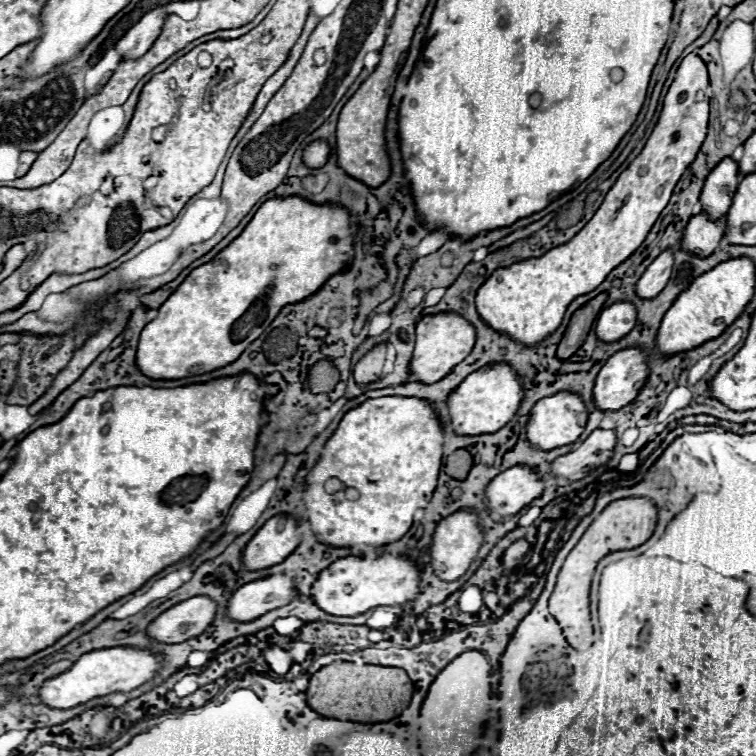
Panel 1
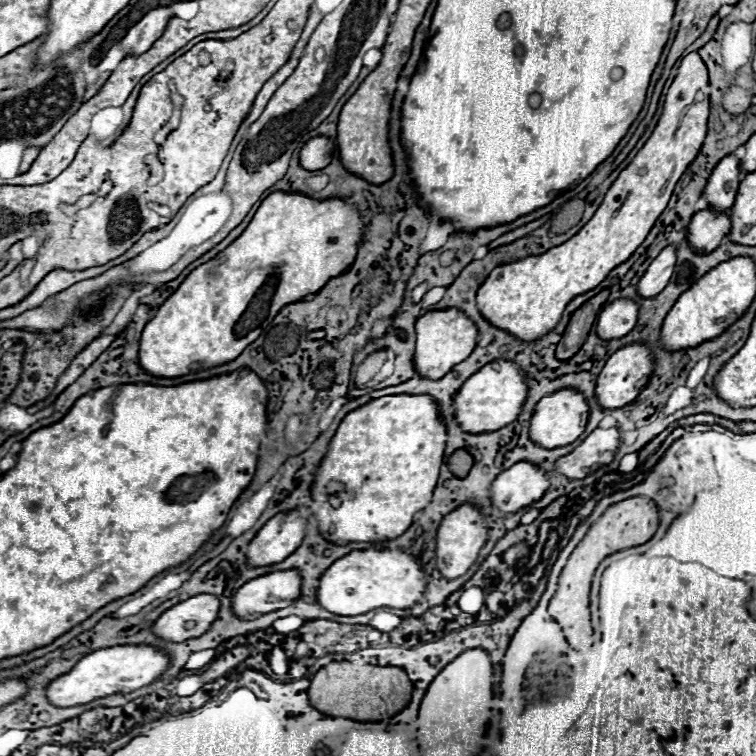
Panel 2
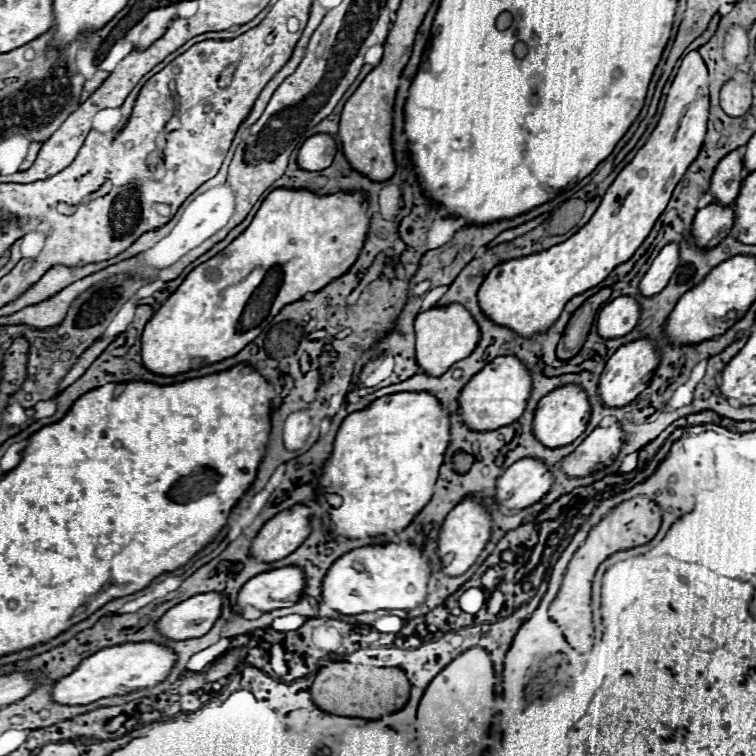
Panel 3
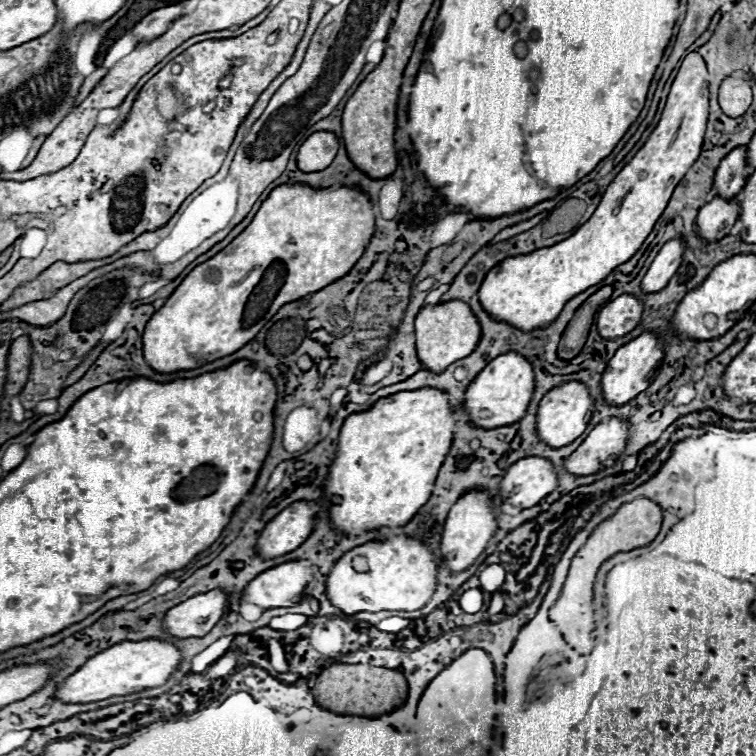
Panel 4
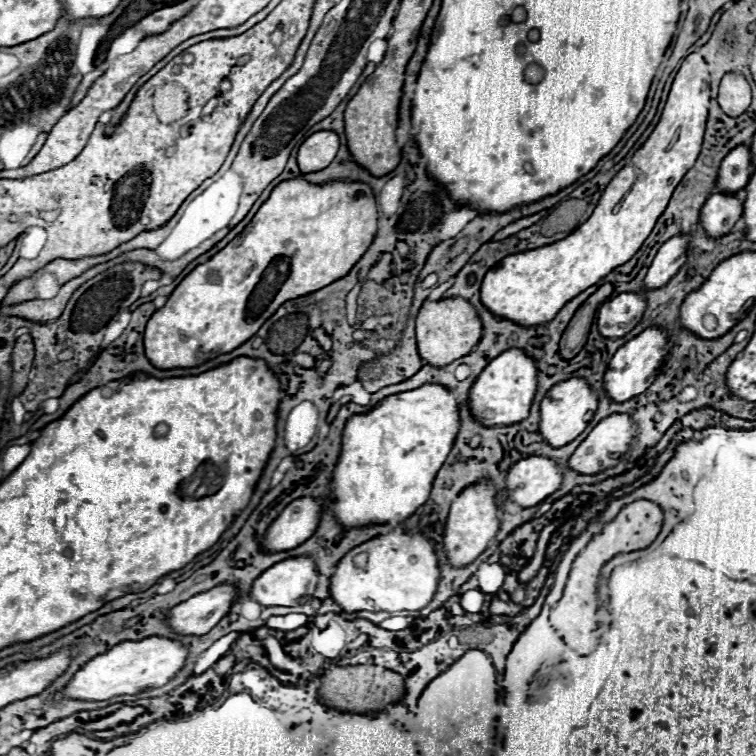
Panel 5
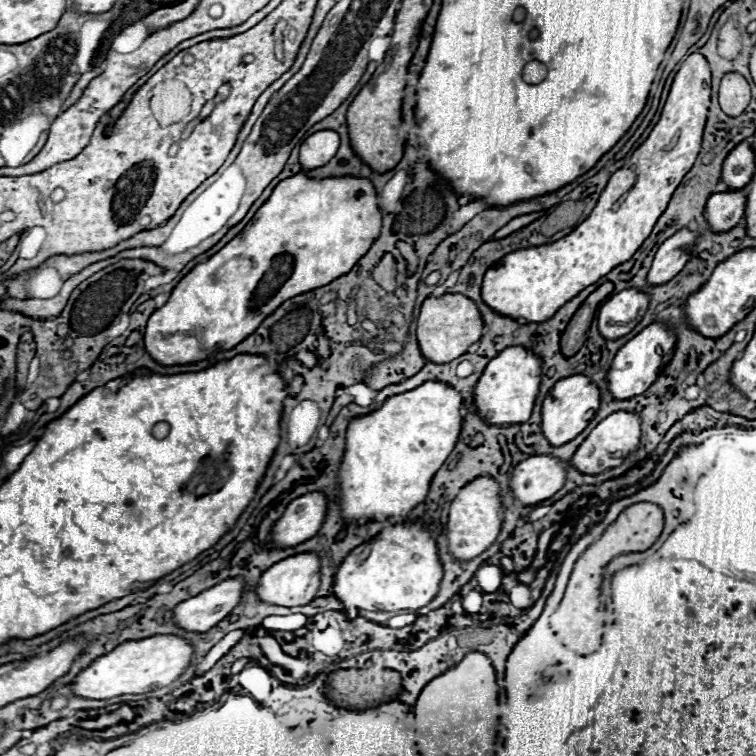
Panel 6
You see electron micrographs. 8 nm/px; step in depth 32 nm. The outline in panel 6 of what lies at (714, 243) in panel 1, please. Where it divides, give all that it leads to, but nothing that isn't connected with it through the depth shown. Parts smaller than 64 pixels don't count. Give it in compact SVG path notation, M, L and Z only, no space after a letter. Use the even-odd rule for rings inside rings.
M728 190L728 192L716 192L706 204L706 220L710 224L710 230L730 230L740 222L746 210L746 192L744 190Z

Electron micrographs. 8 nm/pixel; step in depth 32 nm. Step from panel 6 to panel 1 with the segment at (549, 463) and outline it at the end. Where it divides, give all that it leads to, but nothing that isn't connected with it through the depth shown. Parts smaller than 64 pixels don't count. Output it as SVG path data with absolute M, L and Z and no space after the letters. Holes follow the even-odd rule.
M516 464L500 472L486 488L486 502L490 512L498 516L512 516L532 500L542 496L544 478L526 464Z

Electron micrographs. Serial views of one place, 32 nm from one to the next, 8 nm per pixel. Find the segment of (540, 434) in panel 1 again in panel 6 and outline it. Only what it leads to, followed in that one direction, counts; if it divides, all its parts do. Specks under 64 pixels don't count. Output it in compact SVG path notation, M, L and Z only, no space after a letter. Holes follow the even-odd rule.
M584 374L568 376L554 384L554 388L548 392L546 400L542 402L542 432L546 440L552 446L562 446L576 438L594 418L594 414L600 408L600 390L594 382L590 382Z

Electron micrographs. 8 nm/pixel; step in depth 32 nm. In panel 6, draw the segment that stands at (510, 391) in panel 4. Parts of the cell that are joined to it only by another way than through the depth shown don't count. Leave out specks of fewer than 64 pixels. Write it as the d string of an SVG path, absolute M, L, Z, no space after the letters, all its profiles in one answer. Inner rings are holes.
M510 346L502 350L488 366L484 368L476 390L474 390L474 404L478 414L492 424L520 424L532 416L532 408L540 390L542 378L542 358L522 346Z

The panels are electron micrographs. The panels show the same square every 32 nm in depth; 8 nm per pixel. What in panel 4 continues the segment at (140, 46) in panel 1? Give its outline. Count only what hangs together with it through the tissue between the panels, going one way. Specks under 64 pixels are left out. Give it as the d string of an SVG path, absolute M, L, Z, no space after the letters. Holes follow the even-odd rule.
M182 4L176 6L166 6L160 10L150 12L148 16L144 16L136 26L134 26L134 34L138 38L138 42L148 42L152 38L158 38L160 34L164 34L164 30L168 30L170 22L178 20L182 16Z

